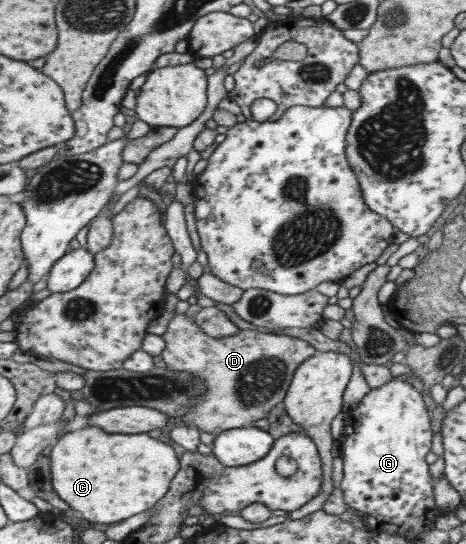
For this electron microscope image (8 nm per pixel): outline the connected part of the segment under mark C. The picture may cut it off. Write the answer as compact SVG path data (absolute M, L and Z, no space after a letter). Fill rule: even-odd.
M86 426L61 435L50 447L50 483L55 494L89 523L119 522L149 510L167 492L179 463L173 448L157 441L156 433L107 434L96 426Z

